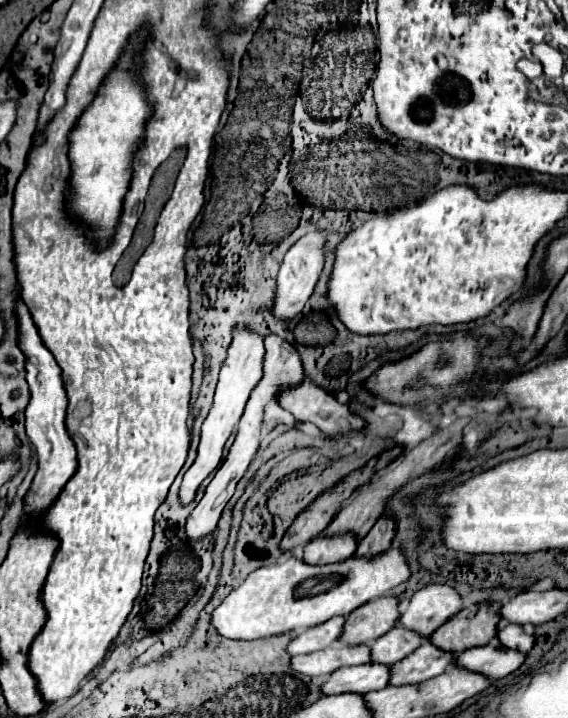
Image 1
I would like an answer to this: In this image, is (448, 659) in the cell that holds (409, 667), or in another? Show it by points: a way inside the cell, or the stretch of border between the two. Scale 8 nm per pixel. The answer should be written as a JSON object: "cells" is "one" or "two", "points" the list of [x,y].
{"cells":"one","points":[[408,667],[404,674],[417,677]]}

